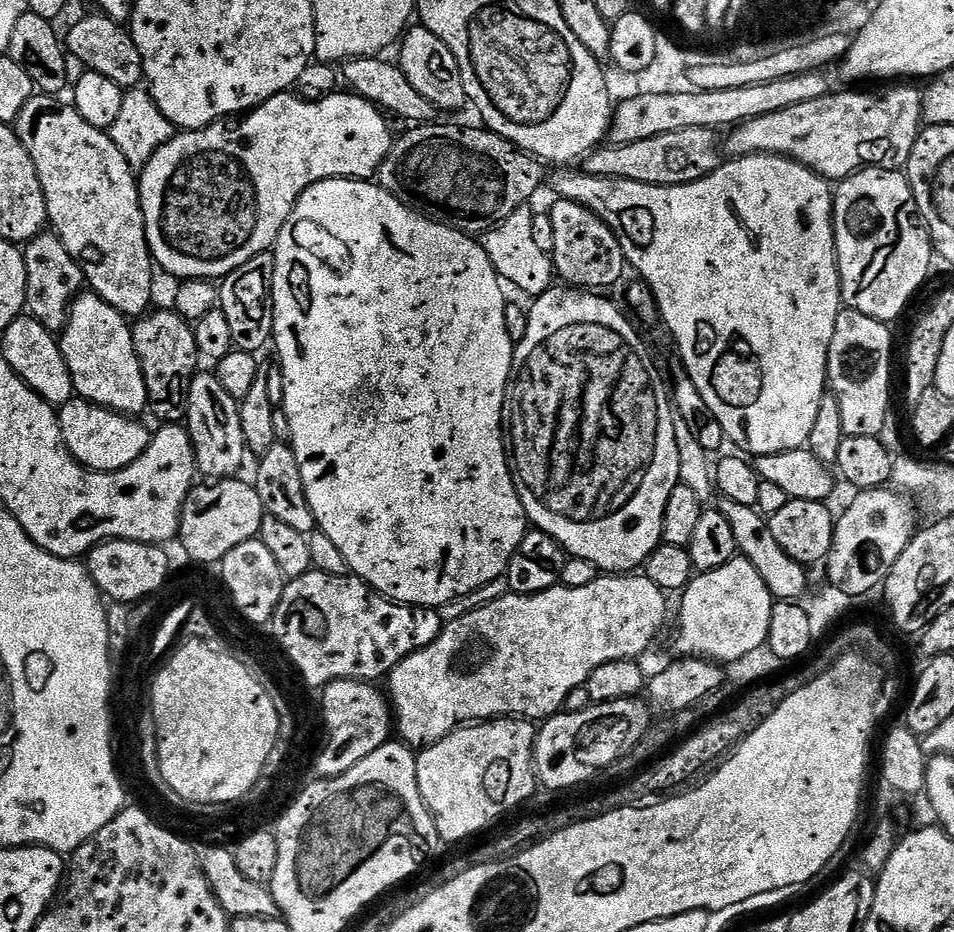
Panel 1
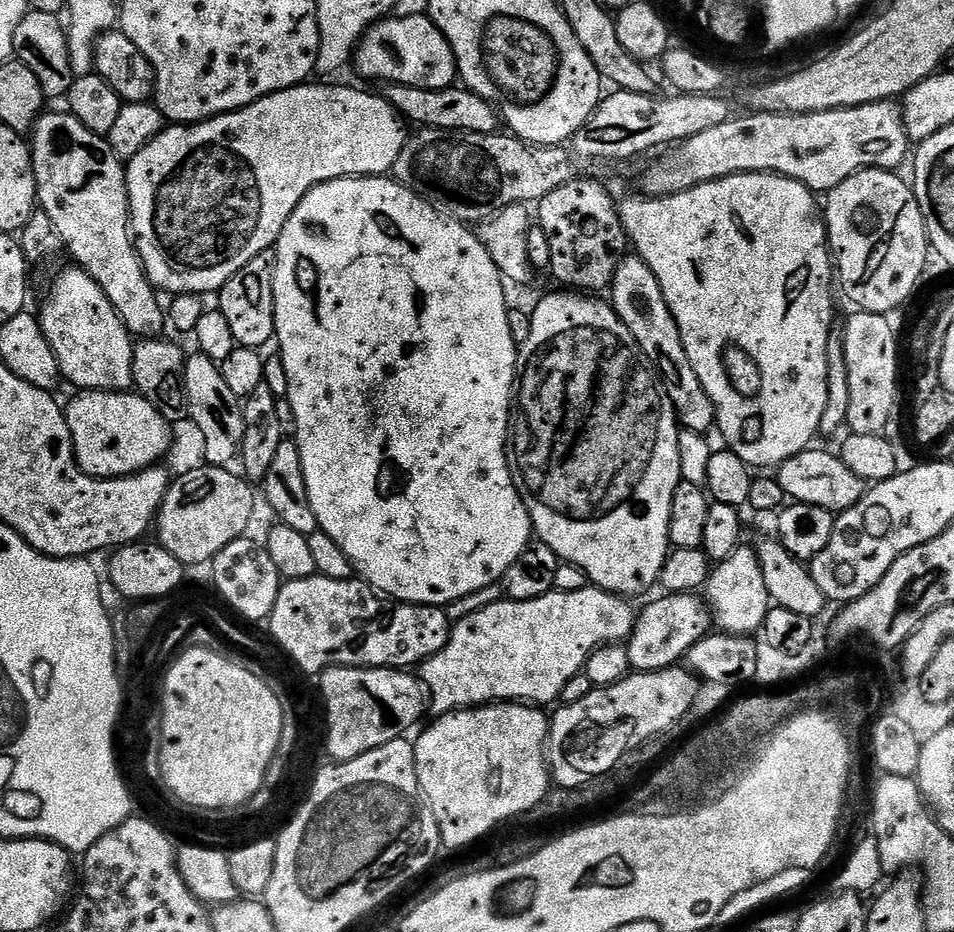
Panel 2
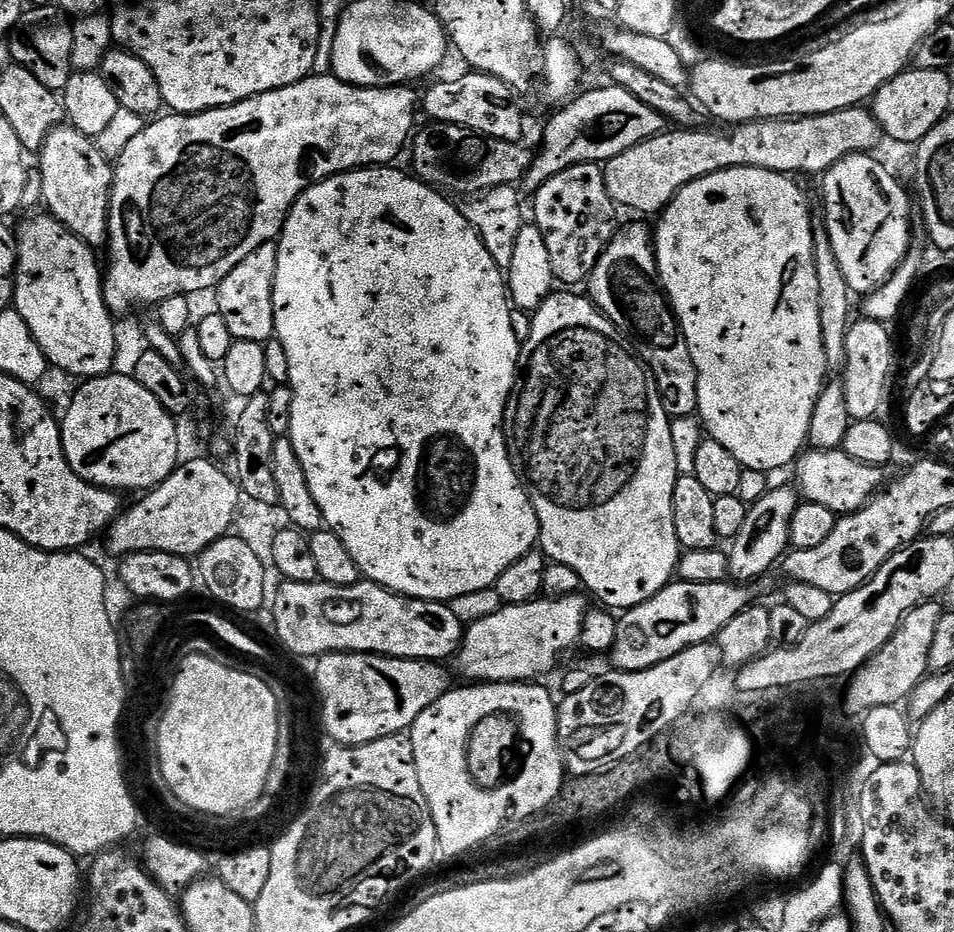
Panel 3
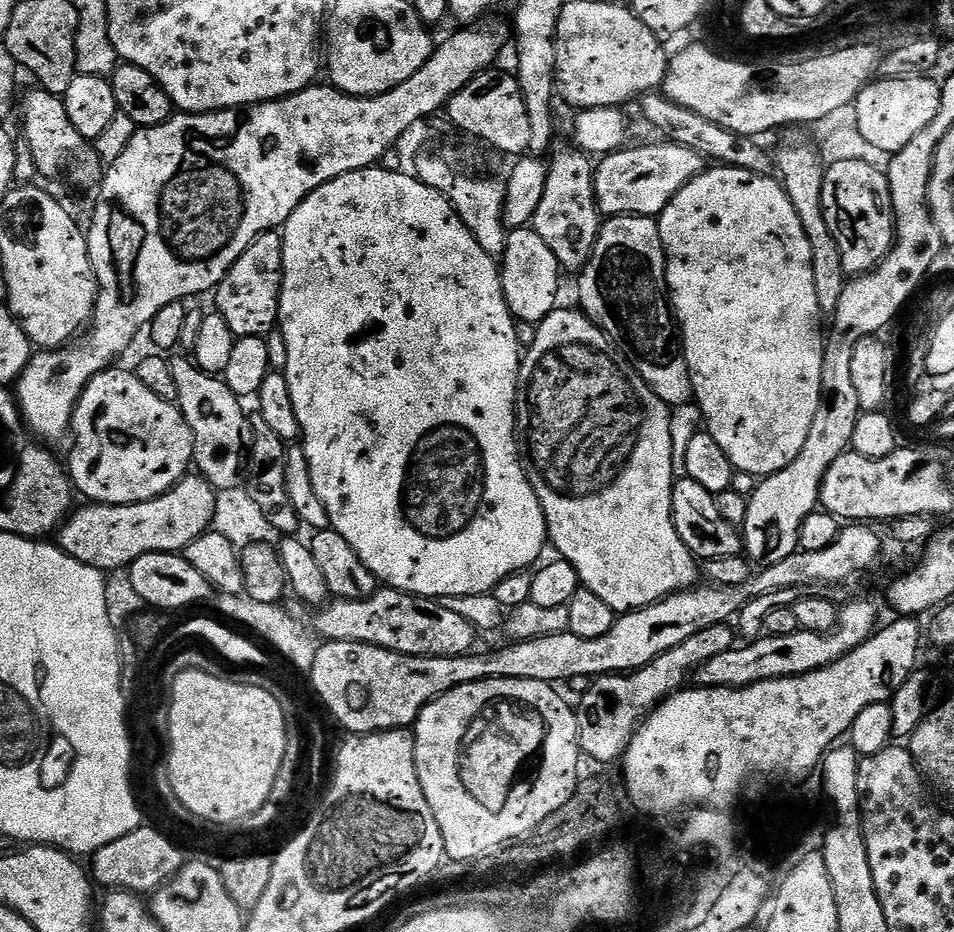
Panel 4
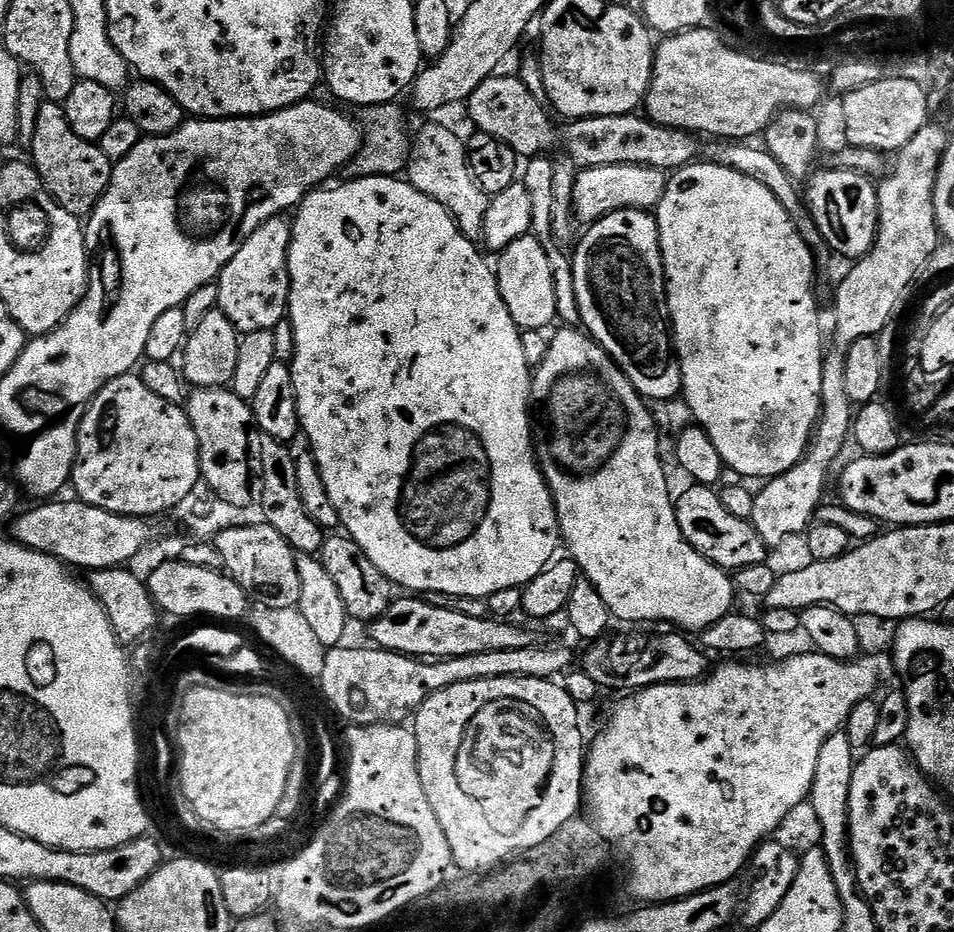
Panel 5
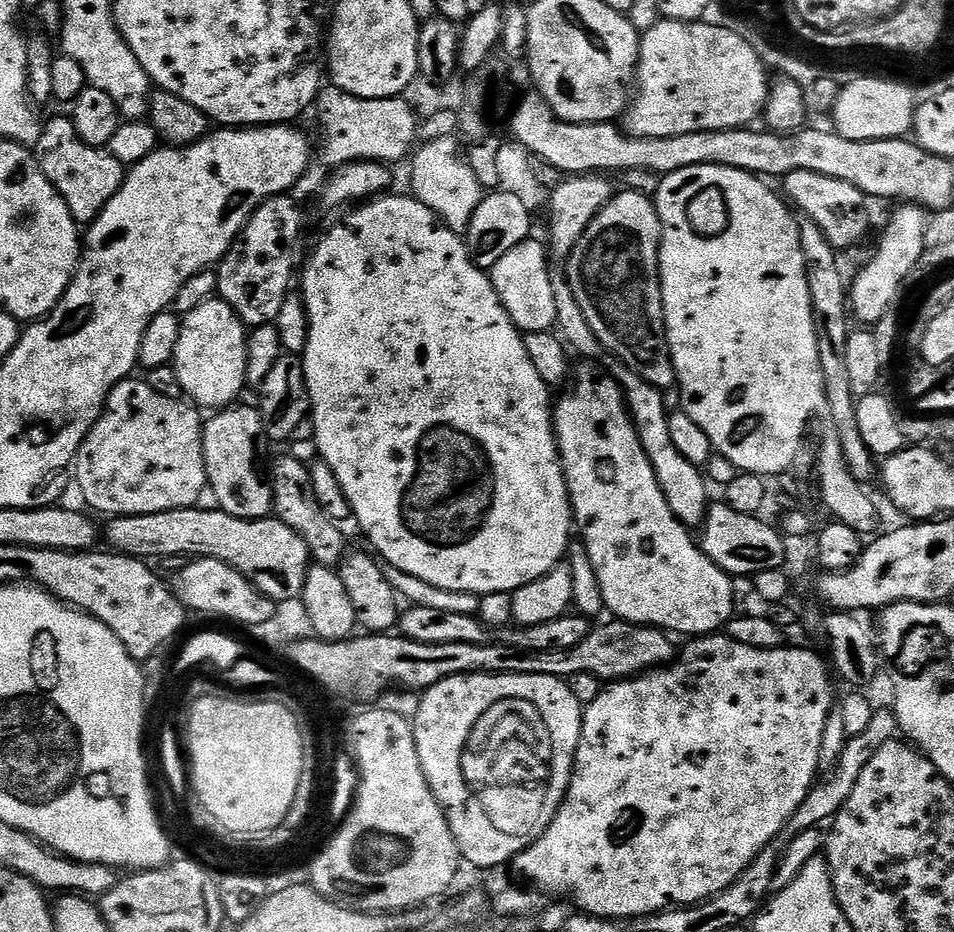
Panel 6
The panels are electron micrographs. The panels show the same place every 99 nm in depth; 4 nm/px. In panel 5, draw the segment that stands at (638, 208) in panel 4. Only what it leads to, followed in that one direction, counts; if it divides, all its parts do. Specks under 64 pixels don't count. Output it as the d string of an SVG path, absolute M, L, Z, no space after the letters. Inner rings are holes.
M615 164L582 168L576 173L572 206L575 219L591 225L604 216L620 212L623 208L655 209L668 185L665 169L641 164Z

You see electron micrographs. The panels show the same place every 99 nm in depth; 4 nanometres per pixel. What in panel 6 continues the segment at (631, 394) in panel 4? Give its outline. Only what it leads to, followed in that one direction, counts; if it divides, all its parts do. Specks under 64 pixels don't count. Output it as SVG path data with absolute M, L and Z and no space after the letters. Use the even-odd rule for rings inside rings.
M580 362L577 368L575 365L574 371L570 376L570 383L563 389L563 391L565 390L564 397L555 401L552 427L556 430L556 449L560 452L560 465L564 471L568 497L572 503L574 524L578 529L579 539L590 554L590 562L594 566L594 574L598 574L598 586L602 586L604 607L609 613L612 611L611 615L615 619L627 620L630 624L648 624L651 628L662 628L669 634L681 632L684 638L695 638L719 633L734 615L734 609L732 609L733 577L722 571L701 550L699 543L694 539L693 533L685 528L684 523L670 510L670 506L658 486L658 478L654 474L654 466L650 466L650 458L646 458L646 450L642 450L642 442L638 442L638 434L634 430L632 415L628 412L628 403L624 401L624 391L621 390L620 383L605 369L603 372L600 367L601 365L596 362Z

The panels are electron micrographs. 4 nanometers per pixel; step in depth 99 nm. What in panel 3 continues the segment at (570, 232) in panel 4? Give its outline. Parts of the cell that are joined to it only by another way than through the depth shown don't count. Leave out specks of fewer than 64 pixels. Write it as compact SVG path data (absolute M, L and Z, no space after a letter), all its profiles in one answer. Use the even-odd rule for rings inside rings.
M594 163L568 167L562 174L548 179L532 200L532 218L546 239L553 279L570 288L575 287L574 284L583 285L618 231L617 224L612 223L617 209L606 190L603 167Z

